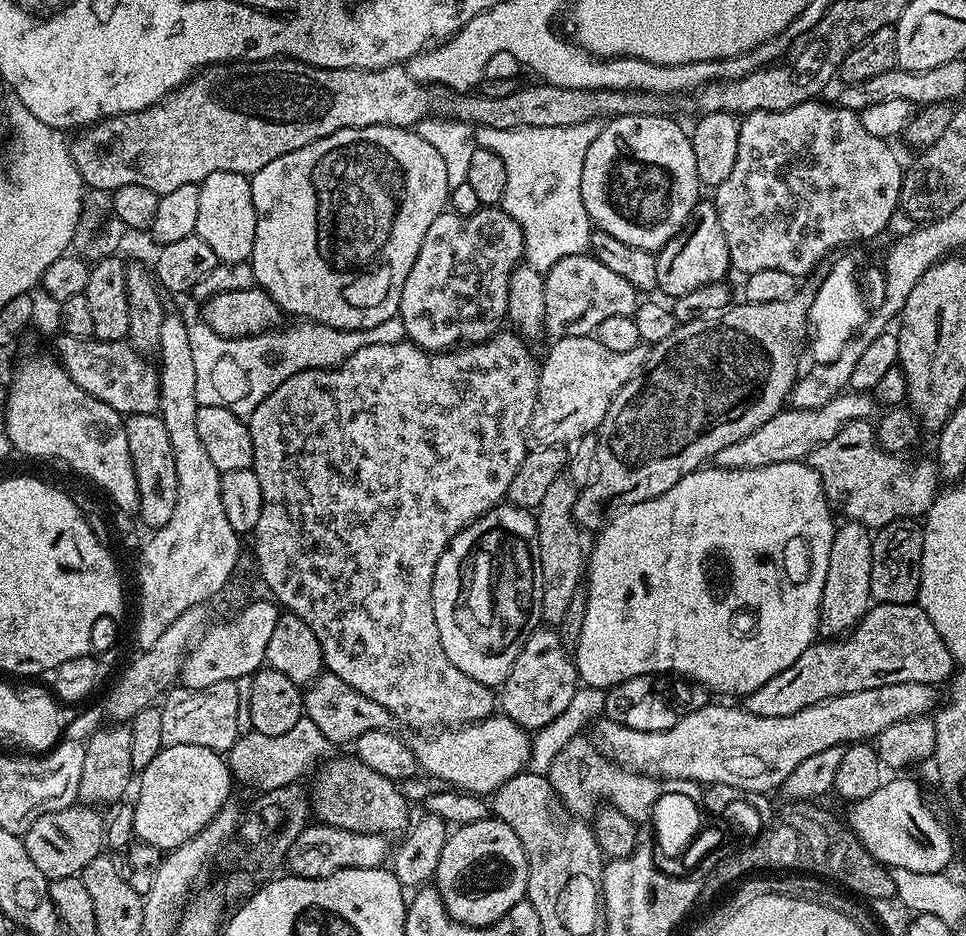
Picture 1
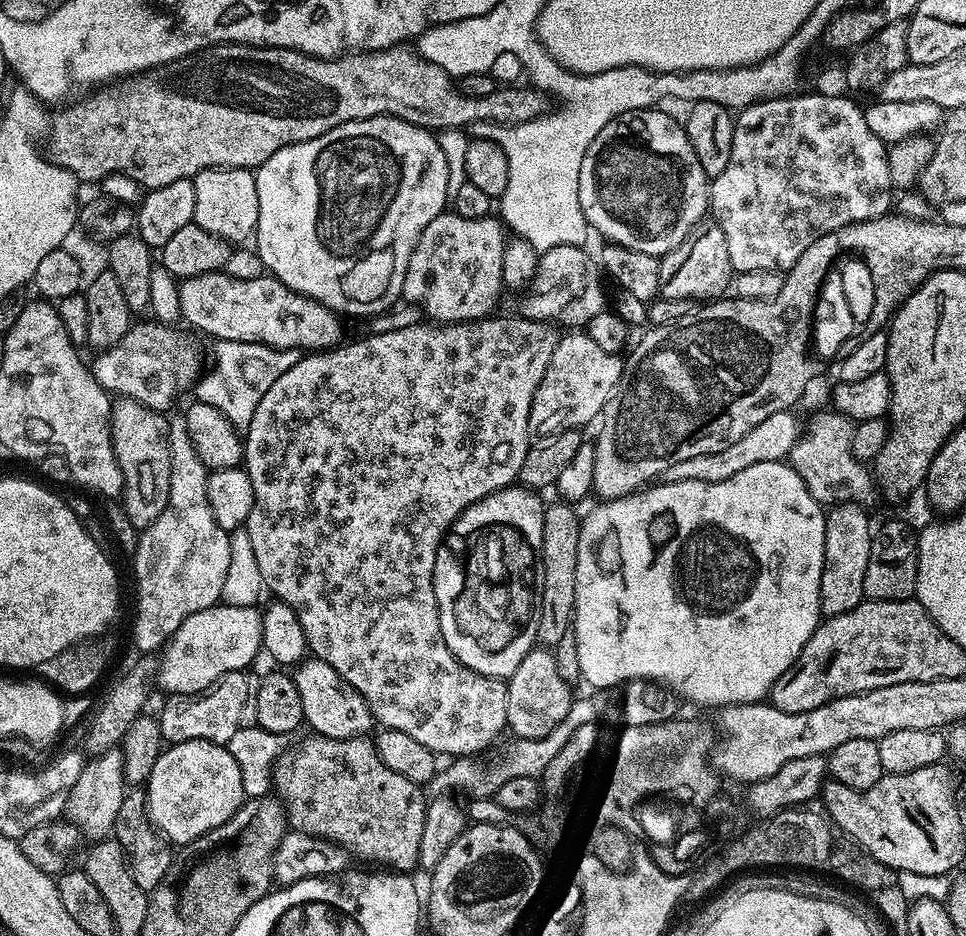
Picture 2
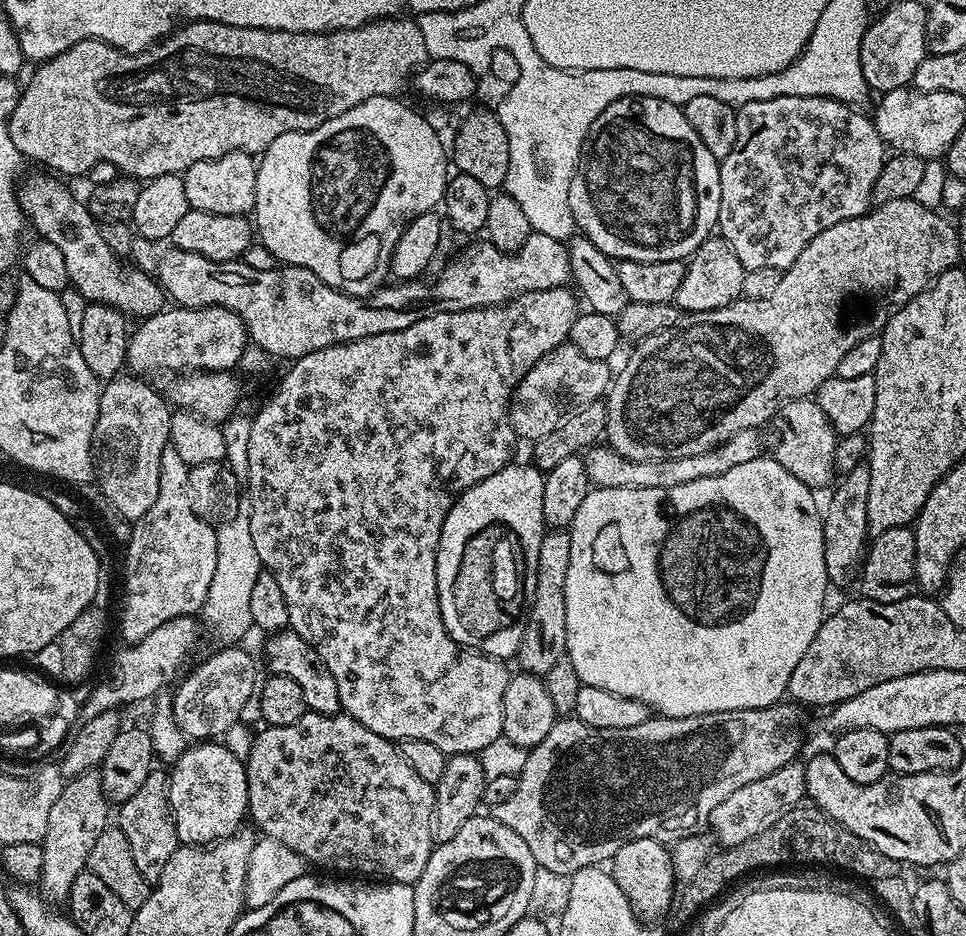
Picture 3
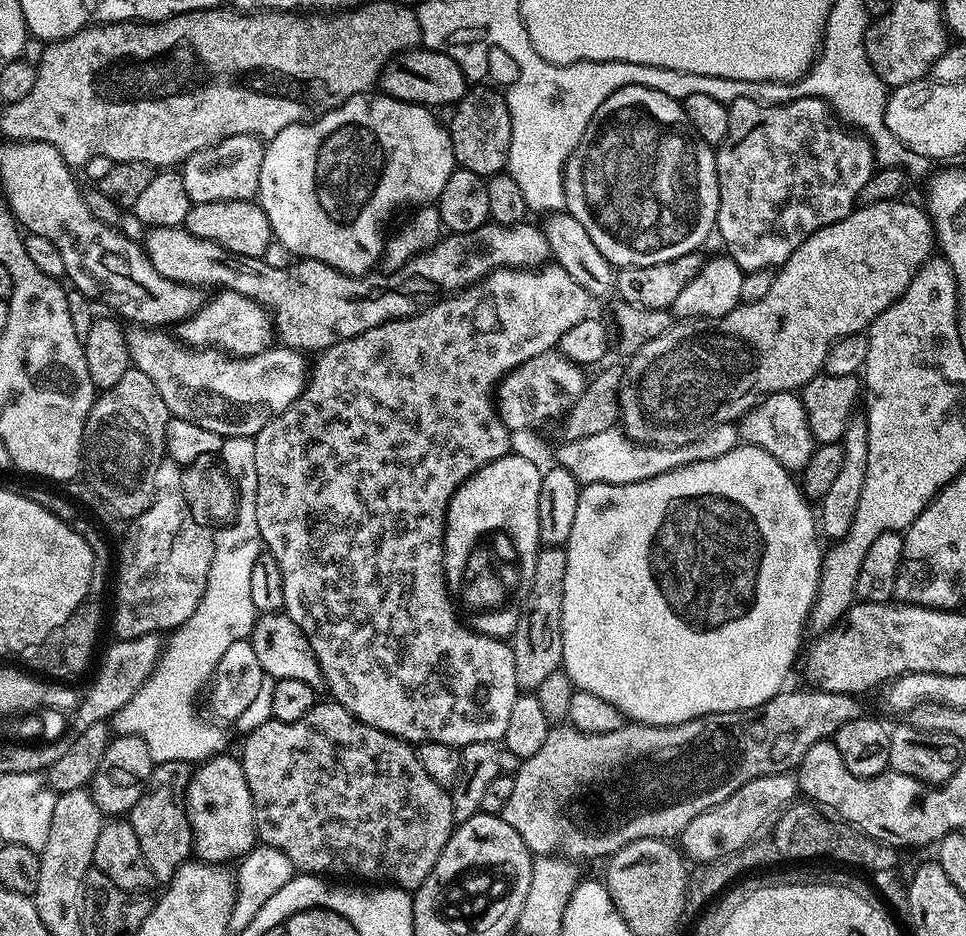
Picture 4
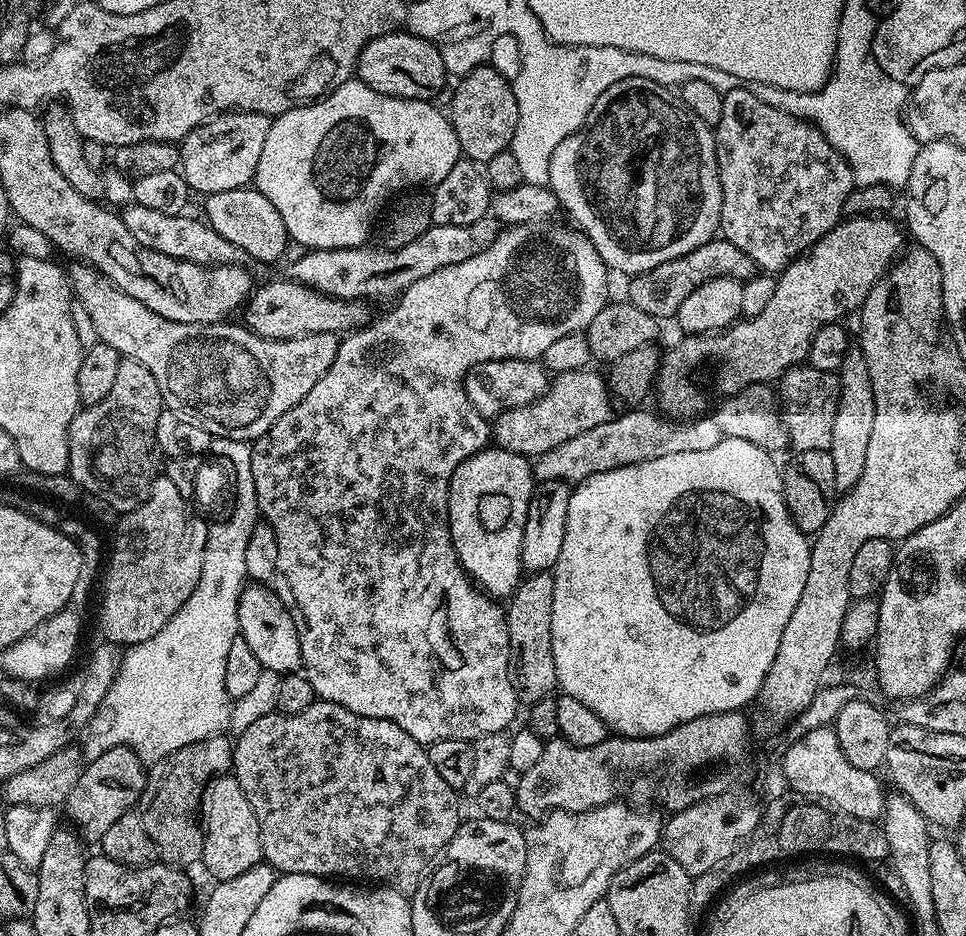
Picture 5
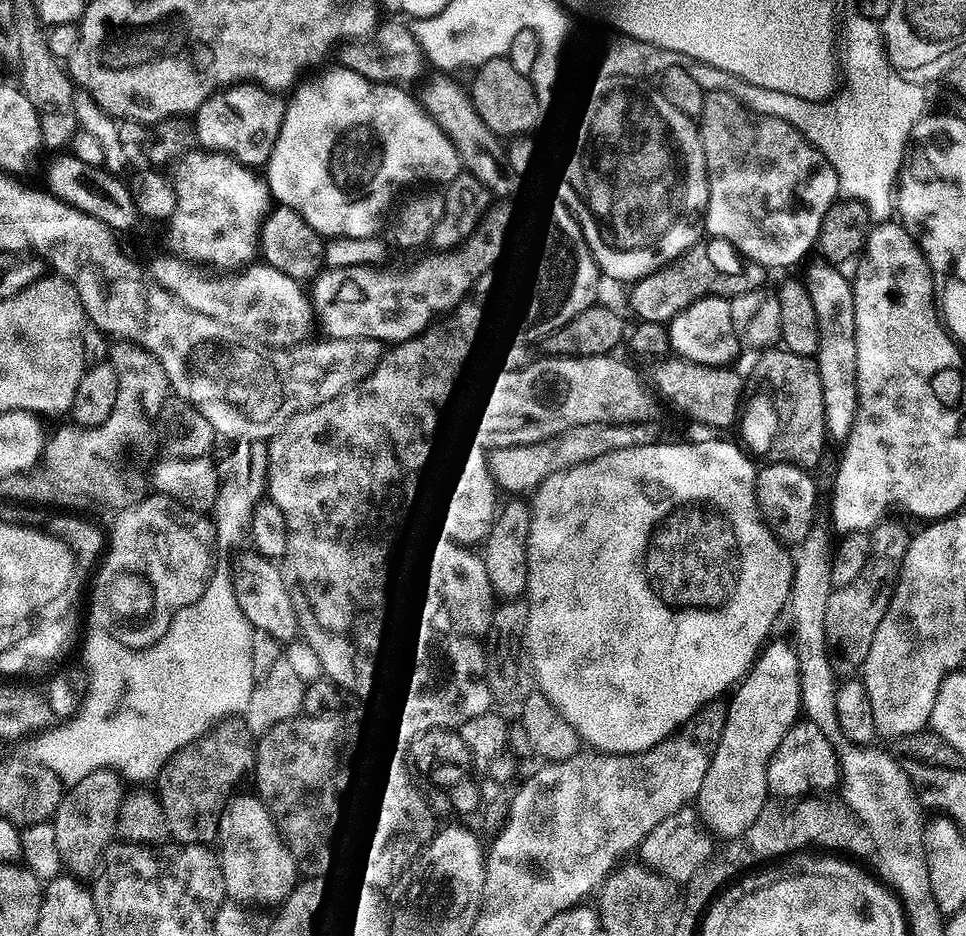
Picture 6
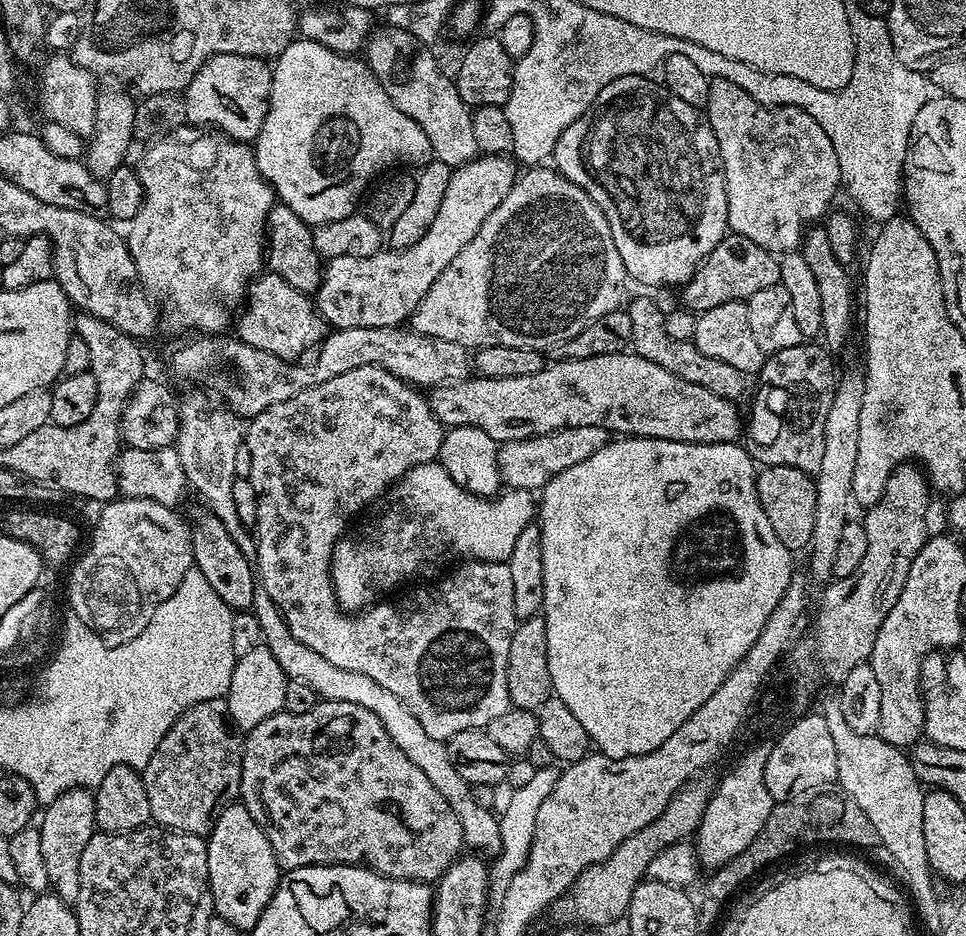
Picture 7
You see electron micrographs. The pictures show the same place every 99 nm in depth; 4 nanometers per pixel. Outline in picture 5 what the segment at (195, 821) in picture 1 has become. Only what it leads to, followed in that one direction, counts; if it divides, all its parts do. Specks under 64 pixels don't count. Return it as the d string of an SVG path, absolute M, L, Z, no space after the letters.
M235 775L215 776L205 787L202 820L206 825L203 829L202 865L204 864L205 870L213 876L213 881L238 878L238 874L246 874L246 870L261 863L258 818L254 818L254 810L250 806L250 802L246 802L246 794L240 783L236 781Z

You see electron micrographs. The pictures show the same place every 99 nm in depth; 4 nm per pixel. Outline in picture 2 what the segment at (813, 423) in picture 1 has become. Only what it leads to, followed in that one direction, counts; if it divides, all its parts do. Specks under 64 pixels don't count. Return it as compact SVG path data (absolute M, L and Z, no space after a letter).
M791 411L770 414L766 422L758 422L754 430L742 434L734 446L726 446L726 450L718 450L718 454L698 454L698 458L686 458L686 462L674 462L670 470L666 470L662 477L663 483L674 482L726 482L726 478L734 478L746 466L758 466L758 462L783 461L791 457L792 447L796 445L797 439L802 431L801 425L796 425Z

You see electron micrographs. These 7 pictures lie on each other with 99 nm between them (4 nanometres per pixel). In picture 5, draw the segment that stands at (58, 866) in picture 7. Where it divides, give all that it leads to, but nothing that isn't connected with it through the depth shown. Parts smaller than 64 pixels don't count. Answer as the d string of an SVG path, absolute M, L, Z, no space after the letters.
M121 744L93 757L85 763L74 790L70 790L66 809L69 818L76 823L75 831L85 841L98 842L102 834L106 834L106 830L122 818L122 814L137 807L146 787L146 765L140 761L138 754L134 754L134 750Z

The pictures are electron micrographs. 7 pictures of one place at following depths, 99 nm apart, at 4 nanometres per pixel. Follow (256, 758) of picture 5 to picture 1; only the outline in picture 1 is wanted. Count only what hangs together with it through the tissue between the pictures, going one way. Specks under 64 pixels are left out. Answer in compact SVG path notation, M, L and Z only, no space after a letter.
M348 754L348 756L338 757L337 760L334 759L321 763L315 769L314 775L316 774L316 777L312 780L312 788L310 787L312 816L319 823L329 824L335 828L350 830L351 832L369 832L389 838L395 837L395 832L401 831L400 833L403 833L409 827L408 809L410 809L410 803L399 793L397 781L382 778L382 774L370 770L370 766L366 766L361 760L357 760L355 755Z

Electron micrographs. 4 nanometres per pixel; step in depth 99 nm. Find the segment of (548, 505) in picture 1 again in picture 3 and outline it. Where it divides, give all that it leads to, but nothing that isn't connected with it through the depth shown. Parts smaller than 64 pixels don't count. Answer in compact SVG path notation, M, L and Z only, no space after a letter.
M548 530L545 531L542 538L542 546L538 550L538 574L536 575L536 585L534 586L534 602L530 602L530 610L526 618L526 626L522 630L522 642L518 642L518 650L514 657L515 663L520 663L518 666L521 673L528 673L537 677L545 677L547 672L552 670L554 664L566 656L568 651L568 643L566 642L566 569L570 567L570 538L567 531L564 530Z

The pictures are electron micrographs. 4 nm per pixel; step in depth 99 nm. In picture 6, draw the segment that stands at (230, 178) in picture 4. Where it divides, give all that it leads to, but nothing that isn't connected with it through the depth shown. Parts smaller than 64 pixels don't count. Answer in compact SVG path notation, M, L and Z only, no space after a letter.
M247 82L220 89L194 113L195 143L212 152L225 152L225 157L245 166L263 165L284 121L286 104L280 99L279 95Z

